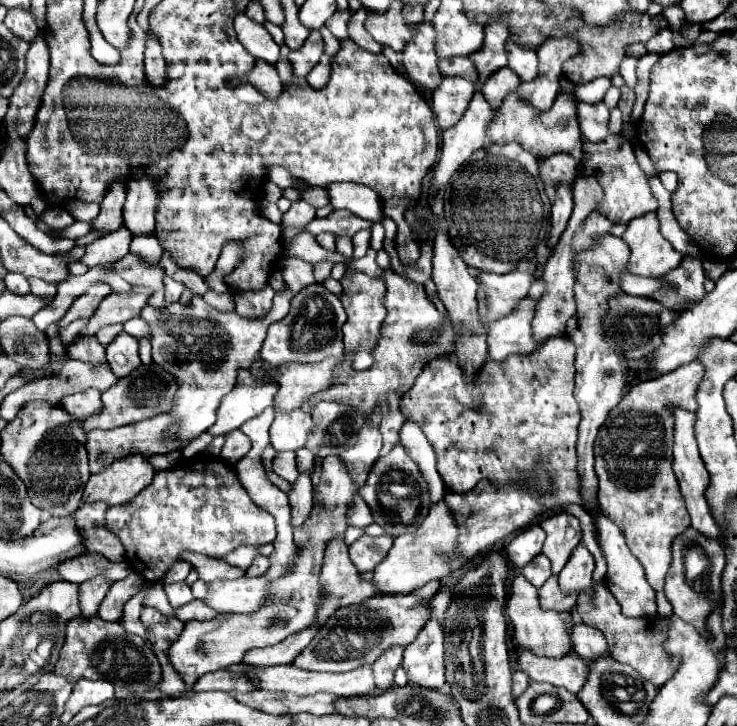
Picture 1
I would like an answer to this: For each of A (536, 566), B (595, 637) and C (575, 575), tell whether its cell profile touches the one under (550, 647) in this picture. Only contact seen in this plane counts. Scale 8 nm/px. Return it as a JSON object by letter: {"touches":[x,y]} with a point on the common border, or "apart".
{"A":{"touches":[528,580]},"B":{"touches":[570,636]},"C":"apart"}

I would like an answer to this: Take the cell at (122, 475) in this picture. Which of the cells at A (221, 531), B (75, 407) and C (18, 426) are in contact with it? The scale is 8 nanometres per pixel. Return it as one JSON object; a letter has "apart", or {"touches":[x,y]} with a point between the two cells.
{"A":{"touches":[135,495]},"B":"apart","C":{"touches":[84,486]}}

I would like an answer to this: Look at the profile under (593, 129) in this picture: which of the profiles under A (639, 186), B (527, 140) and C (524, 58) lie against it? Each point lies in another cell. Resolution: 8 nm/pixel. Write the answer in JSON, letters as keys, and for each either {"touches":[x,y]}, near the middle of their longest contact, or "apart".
{"A":{"touches":[596,142]},"B":{"touches":[577,121]},"C":"apart"}

